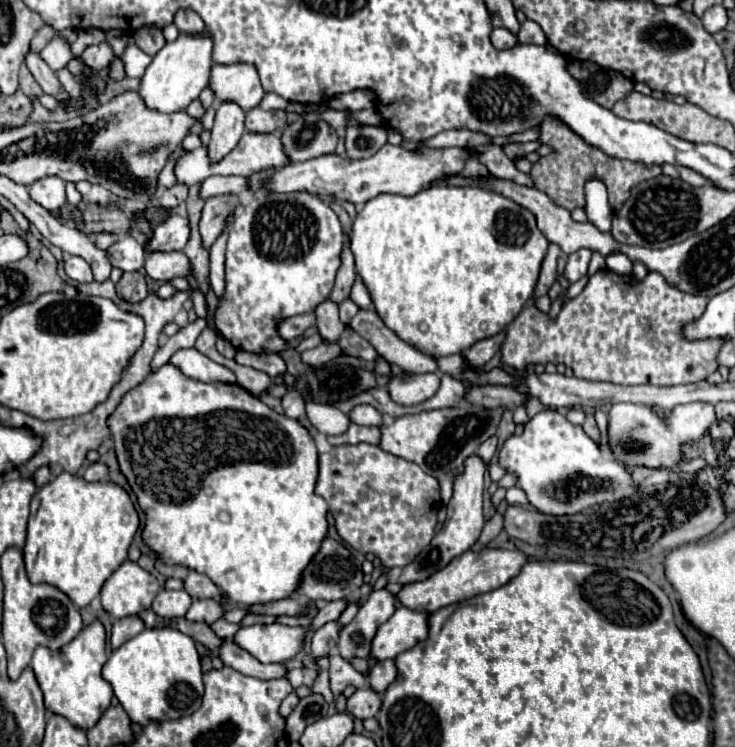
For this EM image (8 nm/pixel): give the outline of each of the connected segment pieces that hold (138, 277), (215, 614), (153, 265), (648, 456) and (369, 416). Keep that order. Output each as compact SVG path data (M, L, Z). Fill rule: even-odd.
M124 272L124 276L116 284L116 294L126 302L142 302L148 296L146 276L140 272Z
M196 600L188 608L186 618L190 622L206 622L206 624L212 624L218 618L222 618L222 614L224 614L224 608L218 602L214 602L214 600Z
M154 252L146 256L144 268L146 268L146 276L162 282L168 282L176 276L186 276L190 272L188 258L184 256L184 252L170 252L170 254Z
M692 402L672 408L666 422L658 420L644 404L614 404L610 410L608 442L614 452L614 460L624 466L676 466L680 462L680 450L686 442L702 438L704 430L716 422L714 406L706 402Z
M368 404L356 406L350 412L350 420L354 424L360 424L360 426L382 426L382 414L376 408L368 406Z

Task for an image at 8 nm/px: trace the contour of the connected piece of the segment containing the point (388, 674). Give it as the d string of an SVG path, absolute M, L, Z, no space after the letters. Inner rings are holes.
M382 660L382 662L376 662L372 668L370 668L370 674L368 674L368 684L374 692L378 694L384 694L386 688L390 686L390 682L396 678L396 670L394 670L394 662L392 660Z

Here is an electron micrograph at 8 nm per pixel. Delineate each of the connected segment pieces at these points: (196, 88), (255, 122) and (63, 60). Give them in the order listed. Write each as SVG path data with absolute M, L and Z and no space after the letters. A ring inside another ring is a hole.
M208 30L200 34L180 34L174 42L166 42L166 46L154 56L138 88L146 106L162 112L184 110L210 82L210 70L214 64L212 50L214 40Z
M260 106L246 112L246 130L258 134L270 134L284 128L284 112L266 112Z
M54 38L46 44L46 48L40 52L44 62L52 68L52 70L60 70L68 64L68 60L72 58L72 52L70 52L70 46L62 40L62 38Z

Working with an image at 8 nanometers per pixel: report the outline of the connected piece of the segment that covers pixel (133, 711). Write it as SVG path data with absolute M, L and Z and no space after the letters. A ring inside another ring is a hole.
M152 628L144 630L142 634L134 636L126 644L122 644L118 650L112 652L108 658L102 678L112 686L114 696L126 710L128 718L134 724L146 726L150 722L166 722L166 720L180 720L184 716L194 714L202 706L202 696L204 696L204 682L202 682L202 666L200 666L200 656L196 652L194 640L178 630L172 628Z

